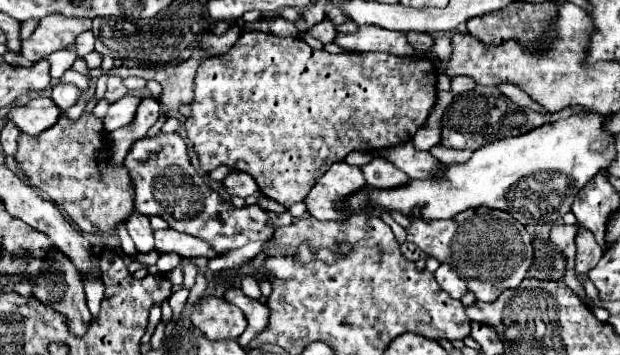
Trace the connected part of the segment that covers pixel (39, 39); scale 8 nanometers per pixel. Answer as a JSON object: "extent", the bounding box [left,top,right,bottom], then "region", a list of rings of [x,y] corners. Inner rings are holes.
{"extent":[21,17,91,61],"region":[[[47,17],[43,23],[39,23],[41,29],[37,29],[31,39],[27,39],[23,45],[21,45],[21,55],[29,61],[41,61],[43,57],[47,57],[49,53],[53,51],[59,51],[59,49],[65,49],[69,45],[75,43],[75,37],[87,29],[91,29],[91,19],[63,19],[63,17]]]}

